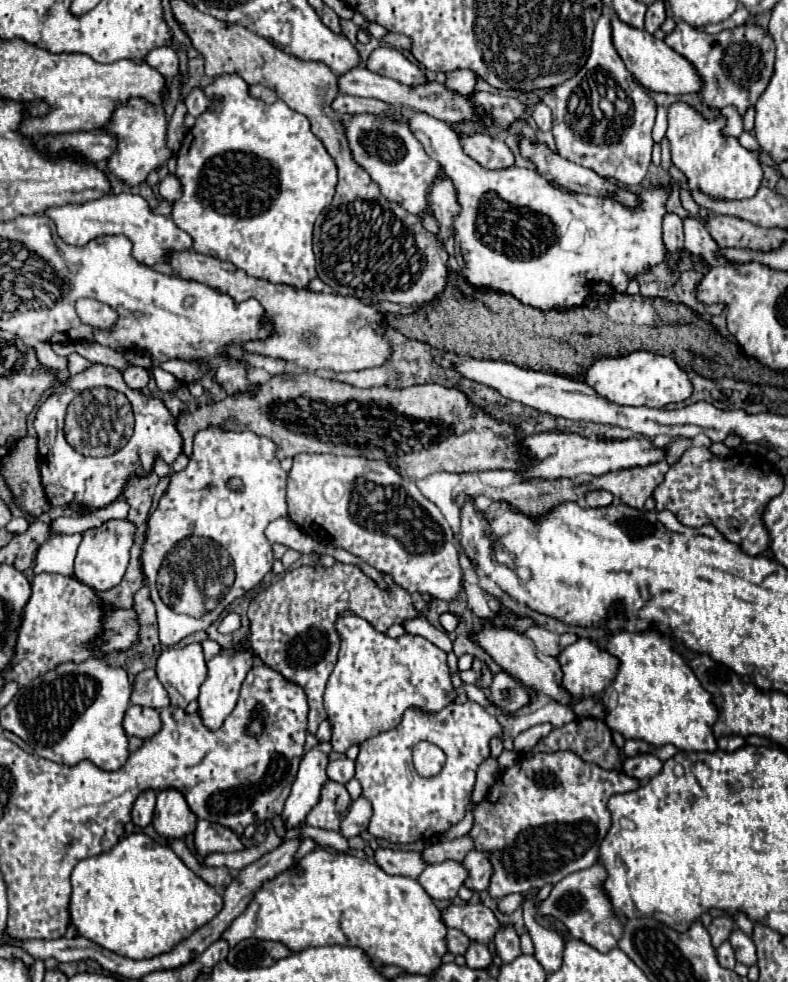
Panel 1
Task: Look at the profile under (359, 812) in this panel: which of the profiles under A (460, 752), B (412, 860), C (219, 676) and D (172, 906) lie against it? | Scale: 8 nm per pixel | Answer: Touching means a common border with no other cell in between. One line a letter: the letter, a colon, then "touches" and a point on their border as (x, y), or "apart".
A: touches (371, 809)
B: apart
C: apart
D: apart

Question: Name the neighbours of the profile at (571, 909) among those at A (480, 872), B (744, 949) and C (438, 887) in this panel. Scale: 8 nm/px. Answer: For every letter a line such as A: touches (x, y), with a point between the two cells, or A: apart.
A: apart
B: apart
C: apart

